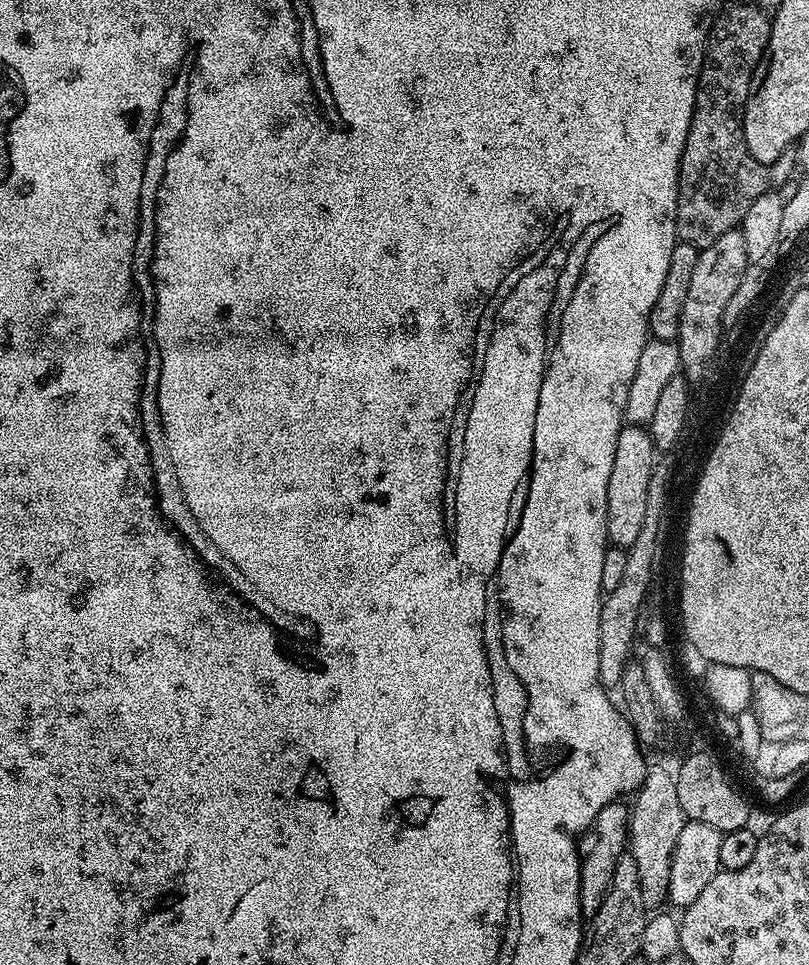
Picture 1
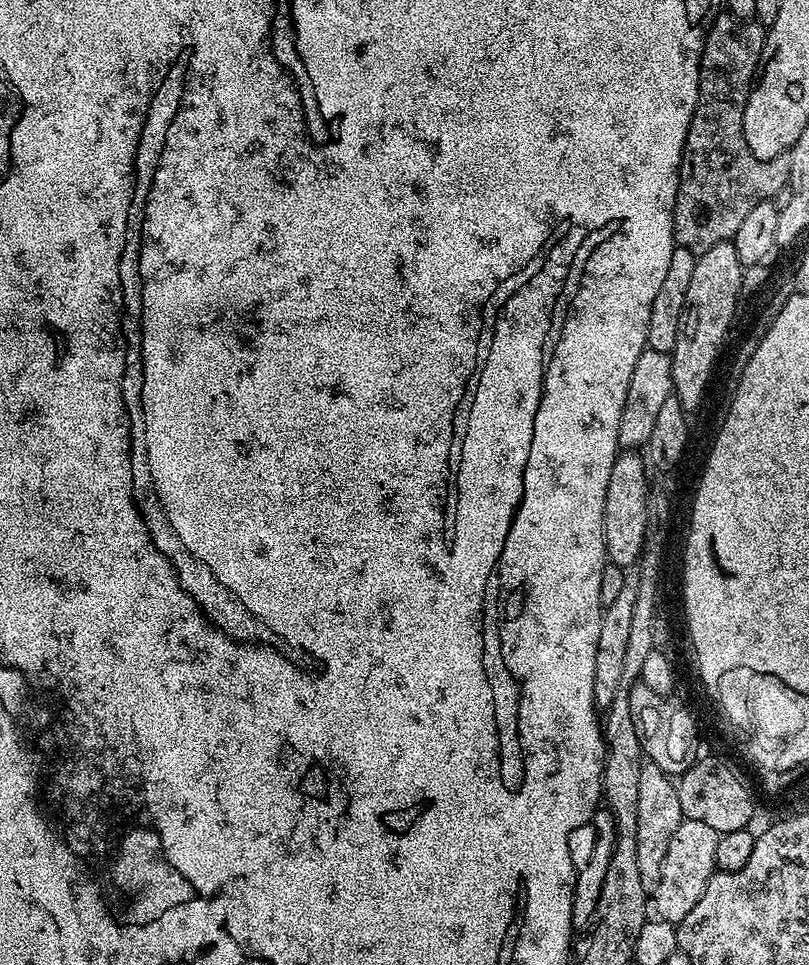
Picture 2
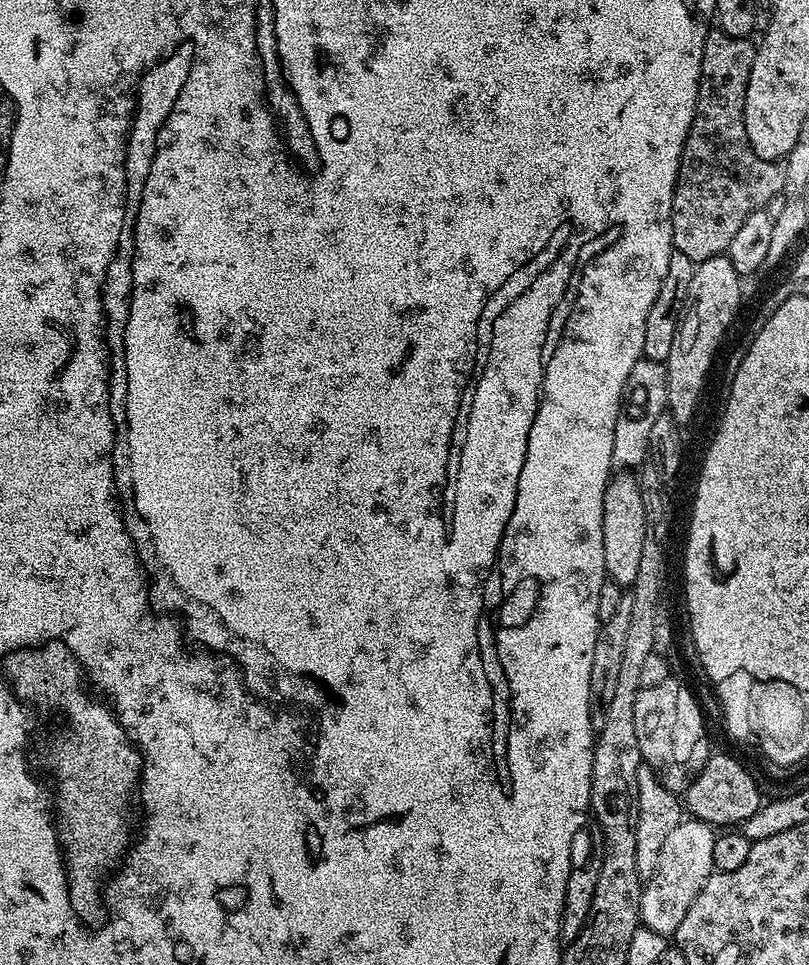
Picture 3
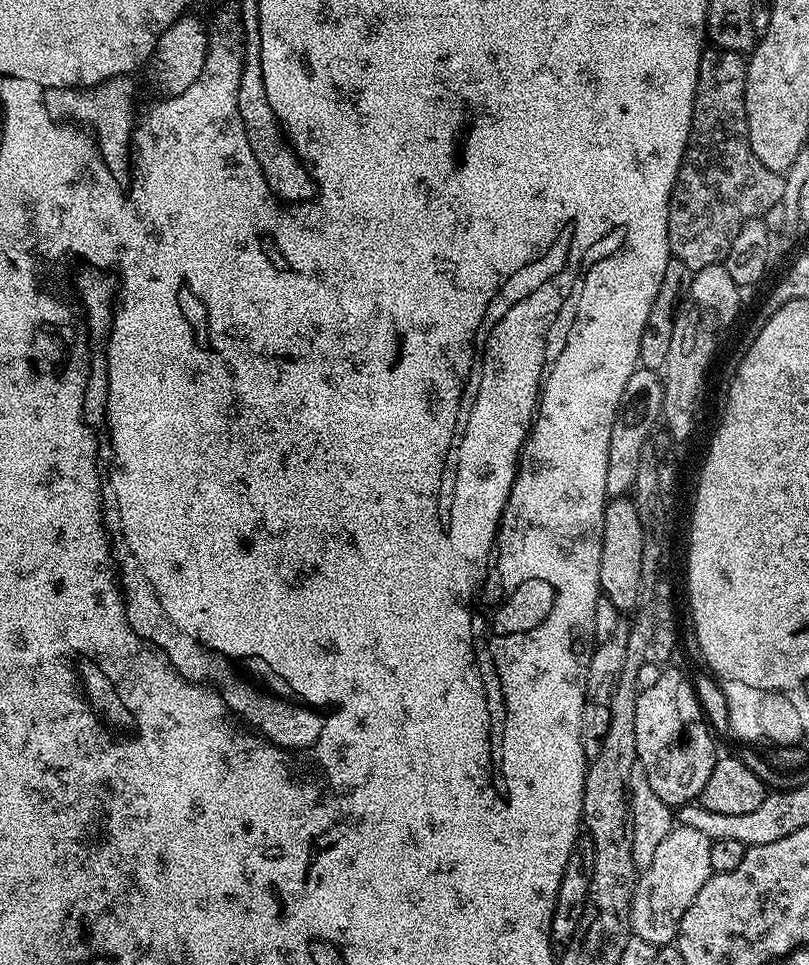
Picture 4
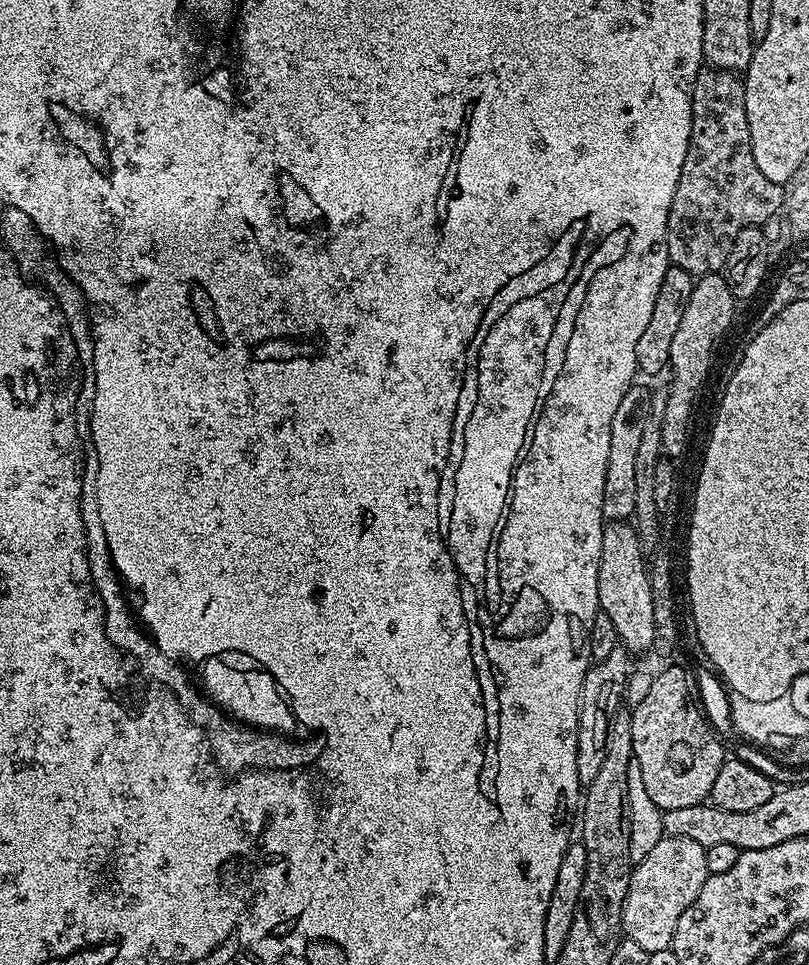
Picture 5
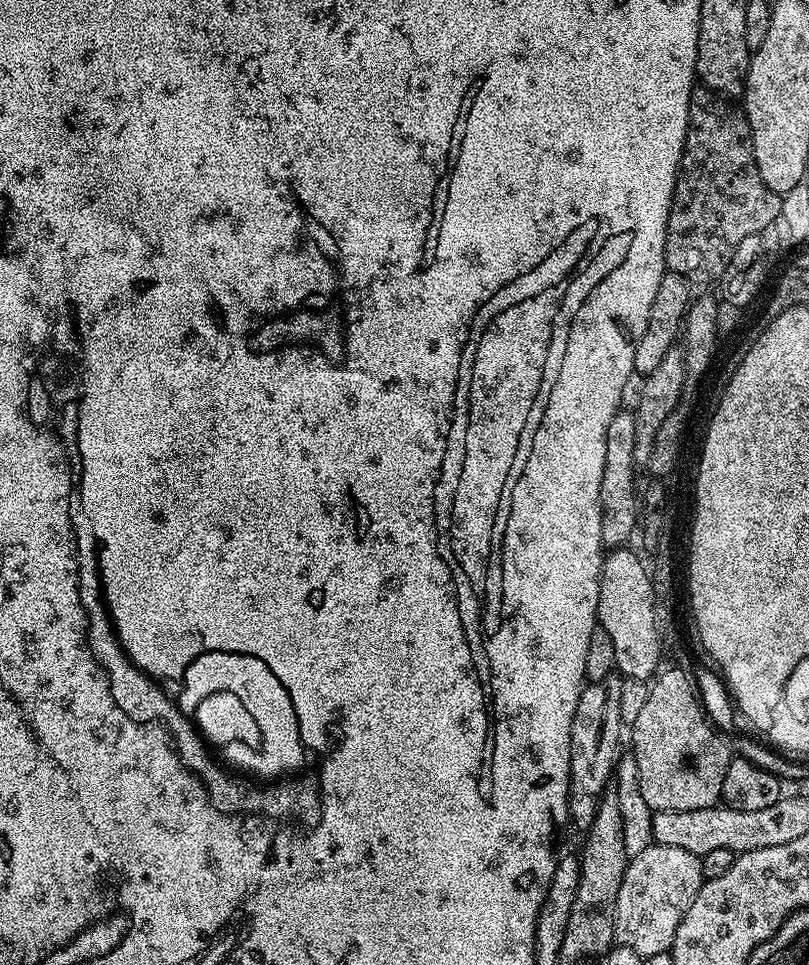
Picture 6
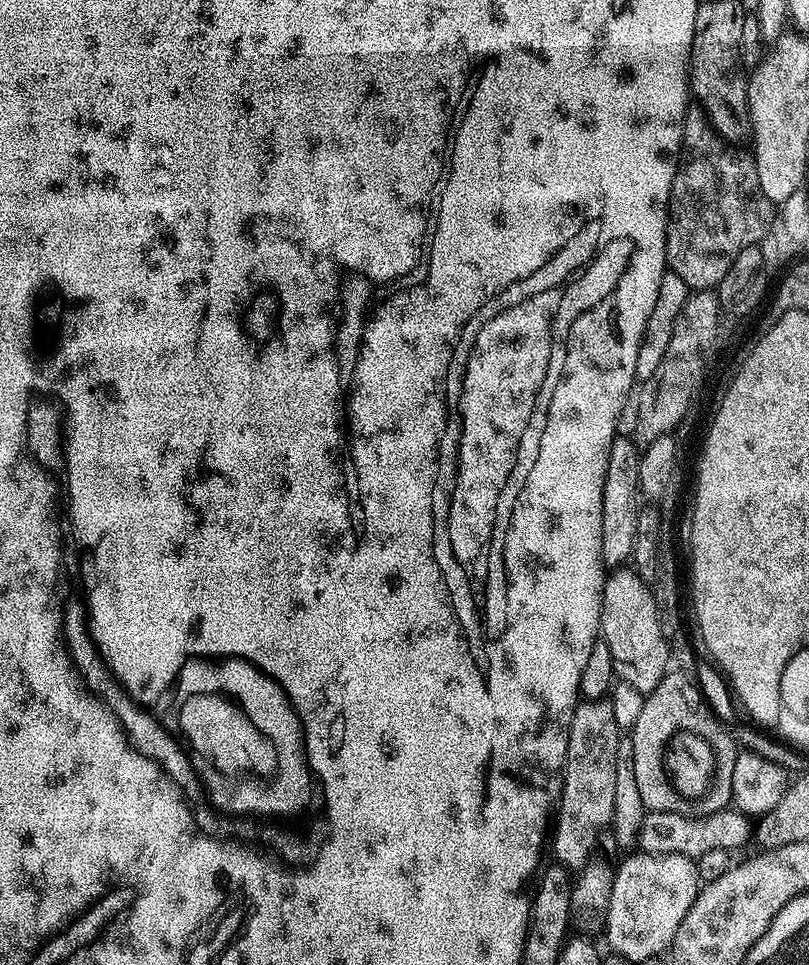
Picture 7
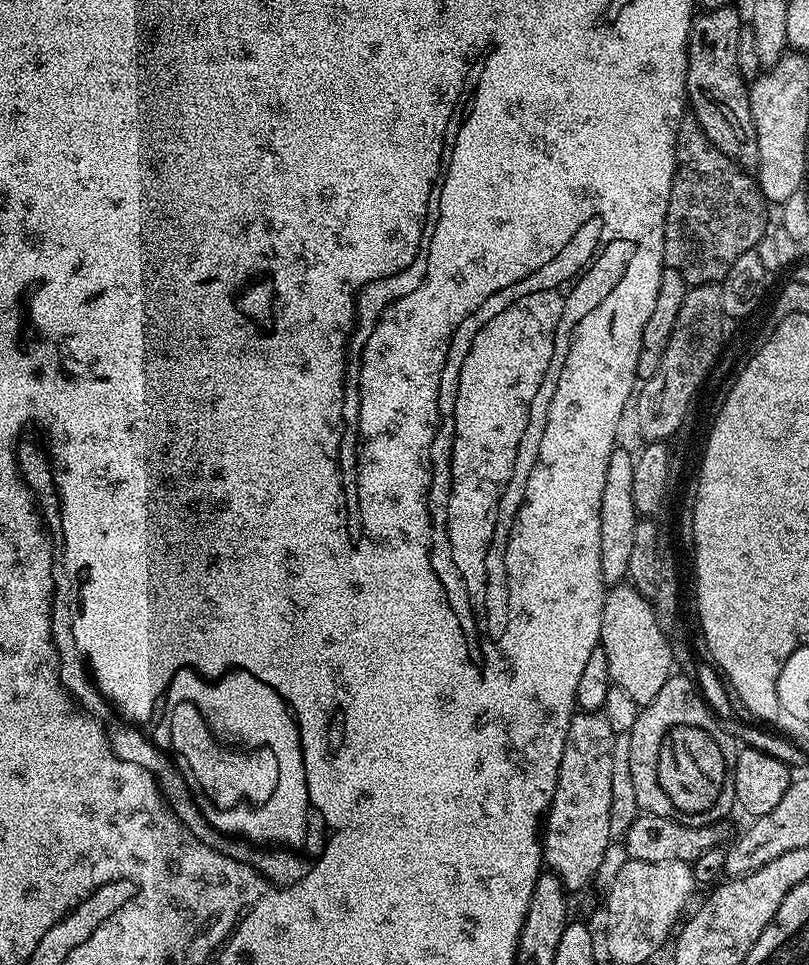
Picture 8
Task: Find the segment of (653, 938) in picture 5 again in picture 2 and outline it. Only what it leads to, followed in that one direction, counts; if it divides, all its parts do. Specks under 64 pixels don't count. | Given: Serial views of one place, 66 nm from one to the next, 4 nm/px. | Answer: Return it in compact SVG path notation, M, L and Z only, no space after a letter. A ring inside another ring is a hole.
M681 820L678 830L674 830L674 838L670 838L670 847L666 849L666 862L662 862L662 878L651 893L650 904L655 915L667 924L680 924L702 894L706 894L706 886L716 871L714 849L718 846L720 833L710 830L710 826L693 820Z

